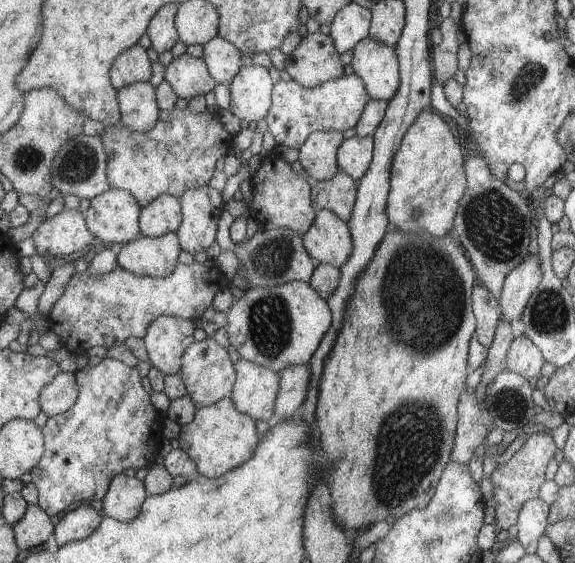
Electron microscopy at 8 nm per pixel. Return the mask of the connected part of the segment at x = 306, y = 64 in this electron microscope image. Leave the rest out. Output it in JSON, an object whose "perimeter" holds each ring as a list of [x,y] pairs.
{"perimeter":[[[322,32],[309,33],[302,42],[287,56],[284,70],[292,77],[292,80],[308,88],[320,87],[330,80],[342,77],[344,65],[340,63],[340,57],[336,50],[334,39]]]}

